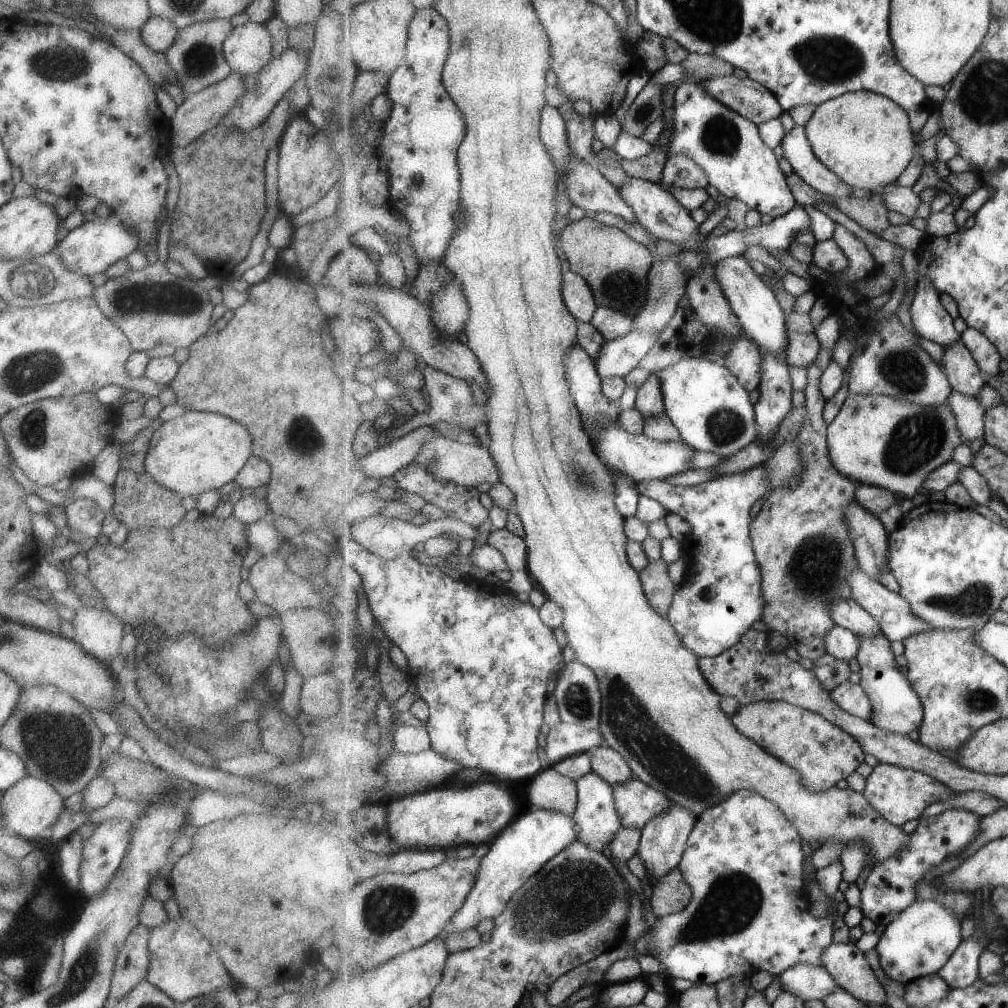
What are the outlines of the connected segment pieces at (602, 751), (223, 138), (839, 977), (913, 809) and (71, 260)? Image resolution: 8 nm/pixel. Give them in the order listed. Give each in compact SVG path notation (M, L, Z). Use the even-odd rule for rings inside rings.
M607 744L594 749L592 758L593 771L611 785L623 784L633 778L634 771L625 756Z
M297 85L285 93L281 100L275 104L269 116L257 128L247 130L247 132L237 132L237 130L229 130L233 126L227 126L227 123L224 122L205 130L191 144L187 144L183 148L171 148L169 152L169 159L175 168L179 182L179 196L177 196L177 203L169 217L171 234L168 243L179 243L189 249L203 263L208 274L220 280L228 279L235 266L246 258L251 240L259 230L261 218L266 210L263 166L269 148L273 144L280 144L280 138L287 128L291 115L299 114L295 108L290 106L290 99L294 95Z
M833 943L823 952L823 967L855 998L875 1006L887 1005L887 992L873 972L865 953L856 944Z
M880 762L866 778L866 787L863 793L873 804L873 807L888 819L888 822L891 822L893 826L900 827L903 827L907 822L921 819L923 812L931 804L941 802L941 800L949 800L958 794L951 791L951 788L948 788L943 782L927 777L921 772L883 762Z
M109 214L107 218L93 218L83 222L78 228L68 232L67 236L57 244L61 262L75 274L89 278L100 277L105 270L117 262L125 259L133 250L137 249L137 238L133 230L121 224L117 214Z

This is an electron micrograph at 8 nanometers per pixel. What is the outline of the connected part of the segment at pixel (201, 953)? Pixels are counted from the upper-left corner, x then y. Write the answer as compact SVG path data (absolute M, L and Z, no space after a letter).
M182 917L167 918L163 924L147 927L147 930L149 930L149 938L147 938L149 965L144 980L159 988L176 1004L206 994L211 990L231 988L233 979L223 968L223 964L211 949L209 942L195 926L186 922Z

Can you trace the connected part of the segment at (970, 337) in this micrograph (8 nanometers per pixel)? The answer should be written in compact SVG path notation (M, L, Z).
M967 327L962 332L961 339L977 360L977 364L979 364L979 368L987 377L987 380L1001 372L1001 362L1003 362L1001 354L995 344L982 331Z

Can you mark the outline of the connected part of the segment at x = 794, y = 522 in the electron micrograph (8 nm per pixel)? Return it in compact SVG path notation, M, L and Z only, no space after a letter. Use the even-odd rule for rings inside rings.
M823 346L819 360L808 370L807 416L801 430L805 474L794 489L779 488L775 494L768 494L751 521L751 538L763 572L763 594L767 602L762 622L768 632L783 634L798 655L813 664L828 654L825 636L836 626L829 606L833 600L853 599L849 576L860 568L845 520L845 506L856 500L857 484L833 464L828 444L830 424L823 418L827 400L823 398L819 380L832 361L833 352Z

